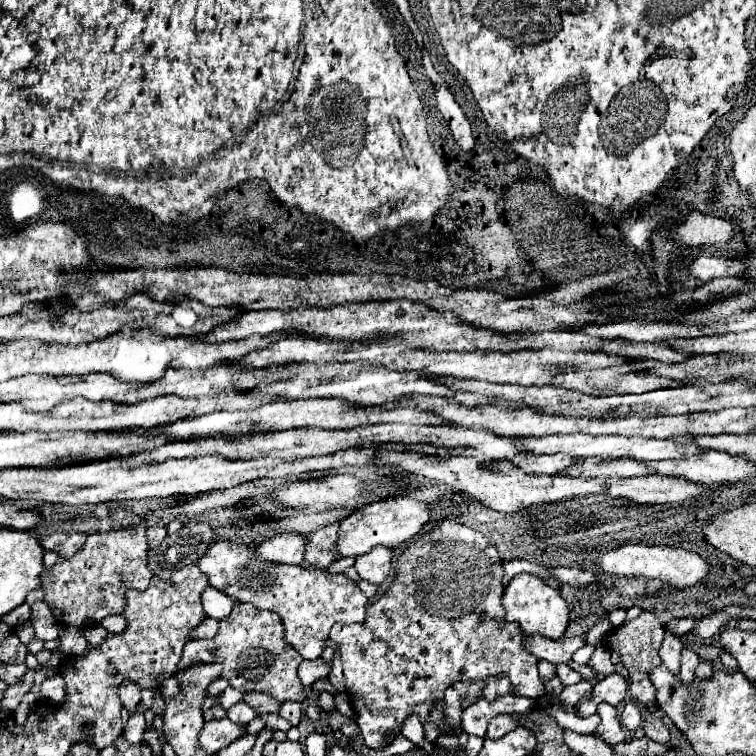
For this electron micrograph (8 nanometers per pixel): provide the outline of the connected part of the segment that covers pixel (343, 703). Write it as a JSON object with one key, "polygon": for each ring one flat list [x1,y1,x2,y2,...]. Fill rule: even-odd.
{"polygon":[[336,693,336,709,344,715,344,717,348,717,348,719,356,719,356,711,352,709,352,705,350,705,350,701,348,701,348,697,344,695,344,693]]}

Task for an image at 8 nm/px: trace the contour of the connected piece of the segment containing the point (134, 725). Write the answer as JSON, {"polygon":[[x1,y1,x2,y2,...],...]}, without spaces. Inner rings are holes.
{"polygon":[[136,712,132,713,128,717,128,723,124,727,124,737,130,741,130,743,142,743,142,735,146,731,146,719,143,713]]}

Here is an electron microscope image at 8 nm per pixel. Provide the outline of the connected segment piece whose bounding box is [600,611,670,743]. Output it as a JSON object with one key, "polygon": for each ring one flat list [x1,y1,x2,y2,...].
{"polygon":[[642,611,636,619,626,621,620,627,614,627,610,633,604,635,604,639,600,641,600,645,604,643,604,647,608,651,616,651,620,655,620,663,628,669,630,675,630,693,634,695,634,699,638,701,638,705,644,709,644,729,646,735,650,739,656,739,658,743,668,743,670,741,670,731,668,727,662,723,660,715,658,715,658,703,656,703,656,689,650,681,650,671,658,665,662,665,662,659,658,655,658,647,662,643,664,637,664,625,658,621,658,617,650,611]]}

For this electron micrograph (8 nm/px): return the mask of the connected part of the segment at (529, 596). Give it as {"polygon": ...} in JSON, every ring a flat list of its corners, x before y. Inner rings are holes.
{"polygon":[[528,573,516,575,504,591,502,605,506,609,506,621,516,621,524,635,540,633,548,639,562,639,568,627,568,605,560,595,560,589,552,587,548,581,536,575,528,575]]}

